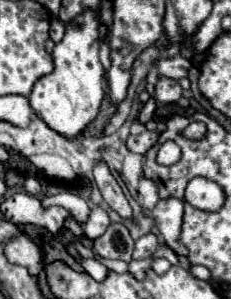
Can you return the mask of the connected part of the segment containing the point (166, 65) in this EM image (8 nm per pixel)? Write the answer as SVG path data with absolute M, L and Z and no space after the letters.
M180 55L172 57L172 59L160 59L156 63L156 69L158 69L158 75L160 77L170 77L170 79L182 79L186 77L186 71L190 67L190 59L184 59Z

